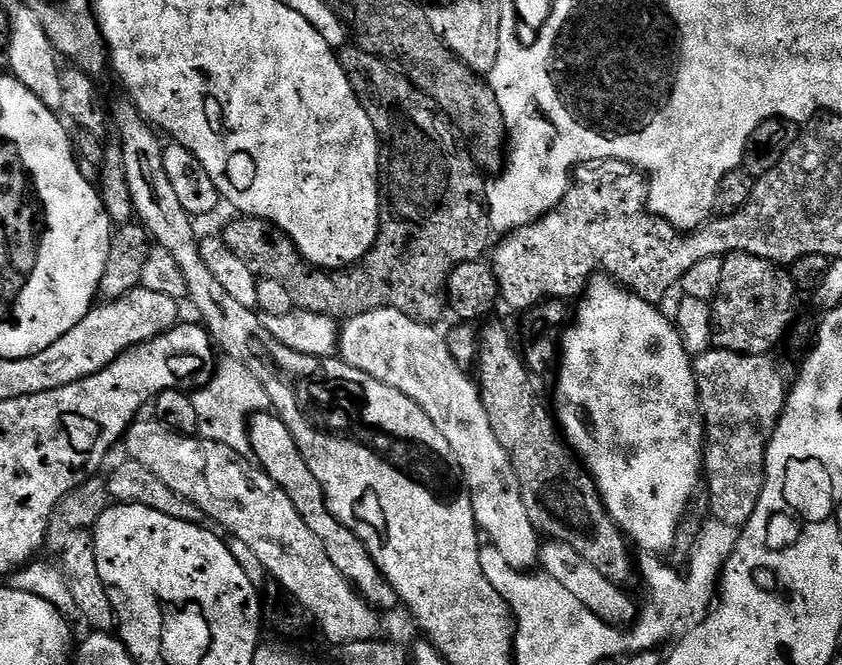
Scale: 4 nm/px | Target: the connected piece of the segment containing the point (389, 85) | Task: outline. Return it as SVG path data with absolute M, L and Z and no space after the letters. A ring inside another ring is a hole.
M372 56L372 104L373 108L364 108L366 114L370 118L370 122L374 126L376 135L380 137L383 147L386 149L386 165L384 171L381 173L381 200L380 200L380 230L376 236L376 245L368 251L360 259L358 264L351 265L347 270L314 270L312 265L301 256L296 245L284 235L283 232L275 230L267 220L254 219L252 217L240 216L232 221L228 229L222 233L222 239L227 244L228 249L238 254L238 258L247 260L249 265L261 277L267 277L277 280L286 288L290 298L293 299L295 307L302 311L310 311L316 315L324 315L330 317L337 322L347 322L353 320L356 316L361 316L367 312L373 312L374 310L382 310L383 308L393 308L398 310L402 314L406 314L412 320L418 320L422 324L435 325L436 319L439 318L443 312L446 312L446 295L445 284L448 280L448 276L456 267L462 266L463 263L470 263L472 261L479 261L484 255L483 252L489 251L488 248L488 236L490 237L490 229L488 225L488 210L486 207L486 184L485 181L480 181L478 177L472 173L472 168L467 164L465 157L452 156L447 150L447 145L453 143L454 136L451 131L447 132L444 128L436 128L436 120L427 112L427 108L430 108L428 95L424 92L417 90L412 83L408 86L402 86L402 78L404 73L397 70L389 61L381 60L378 56Z

